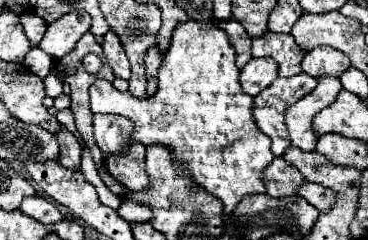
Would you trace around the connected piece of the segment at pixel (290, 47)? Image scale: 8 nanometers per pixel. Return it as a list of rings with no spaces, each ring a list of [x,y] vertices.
[[[264,33],[262,37],[252,39],[254,57],[272,57],[280,67],[280,77],[298,75],[304,51],[298,47],[292,35],[282,33]]]

